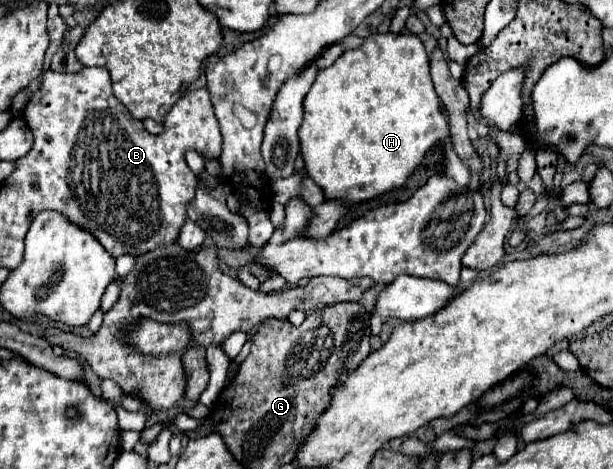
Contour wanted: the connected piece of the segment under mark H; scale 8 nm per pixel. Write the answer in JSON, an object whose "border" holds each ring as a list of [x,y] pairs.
{"border":[[[373,33],[369,35],[357,49],[347,49],[343,51],[335,63],[323,71],[317,73],[317,79],[313,81],[313,87],[309,89],[309,93],[305,95],[303,101],[303,123],[299,129],[299,139],[301,139],[301,155],[305,159],[305,171],[307,175],[325,191],[327,199],[341,199],[343,203],[361,203],[361,201],[369,201],[385,191],[403,187],[407,177],[413,173],[413,169],[421,163],[423,155],[443,137],[449,133],[447,127],[447,119],[441,113],[441,101],[433,89],[433,81],[429,75],[429,57],[425,53],[425,47],[421,43],[419,37],[415,35],[401,35],[401,33]]]}

